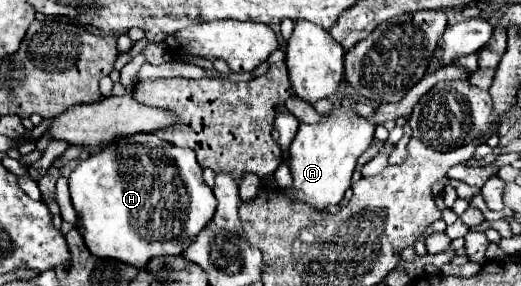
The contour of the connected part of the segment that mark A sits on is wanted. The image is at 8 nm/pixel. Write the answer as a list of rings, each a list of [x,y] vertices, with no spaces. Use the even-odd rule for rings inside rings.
[[[344,98],[336,102],[334,110],[318,124],[300,124],[300,130],[290,146],[290,172],[292,186],[282,194],[300,204],[308,204],[314,210],[326,210],[330,204],[338,204],[344,192],[350,188],[350,178],[358,156],[374,140],[374,124],[366,122],[352,110],[352,100]]]

